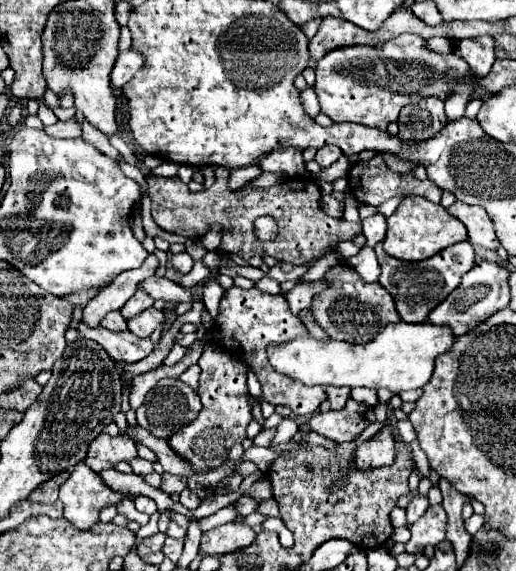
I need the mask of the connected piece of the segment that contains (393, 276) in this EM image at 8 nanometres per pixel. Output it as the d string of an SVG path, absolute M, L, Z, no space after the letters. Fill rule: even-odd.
M460 241L458 245L450 245L450 249L442 249L442 253L430 257L430 261L398 261L382 249L382 243L378 243L374 251L382 269L380 285L394 297L396 309L406 323L426 321L428 311L444 301L460 285L462 275L474 267L474 247L468 241Z

